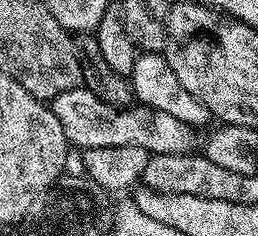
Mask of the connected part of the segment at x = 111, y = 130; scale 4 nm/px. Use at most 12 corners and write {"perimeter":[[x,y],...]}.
{"perimeter":[[82,85],[50,100],[75,149],[188,153],[193,128]]}

